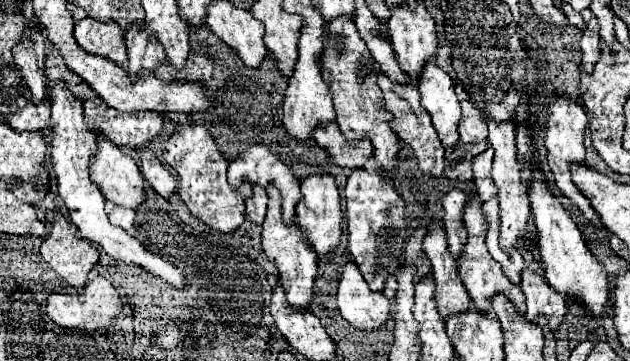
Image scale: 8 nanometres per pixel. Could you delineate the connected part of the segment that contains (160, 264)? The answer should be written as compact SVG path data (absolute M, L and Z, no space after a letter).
M55 84L53 94L51 94L51 104L53 104L51 122L53 122L53 132L55 132L55 138L51 144L51 162L55 166L55 174L57 174L57 182L59 182L59 196L63 198L67 210L69 210L71 222L81 230L83 238L101 246L111 258L121 260L125 264L139 266L139 268L147 270L149 274L161 278L163 282L167 282L175 288L183 288L187 284L187 278L177 266L173 266L171 262L165 262L161 256L149 252L137 238L129 236L123 228L117 228L109 222L109 218L103 210L105 196L101 194L99 186L89 176L89 162L91 162L93 150L95 150L95 136L87 130L81 102L77 98L73 98L73 94L63 84Z

